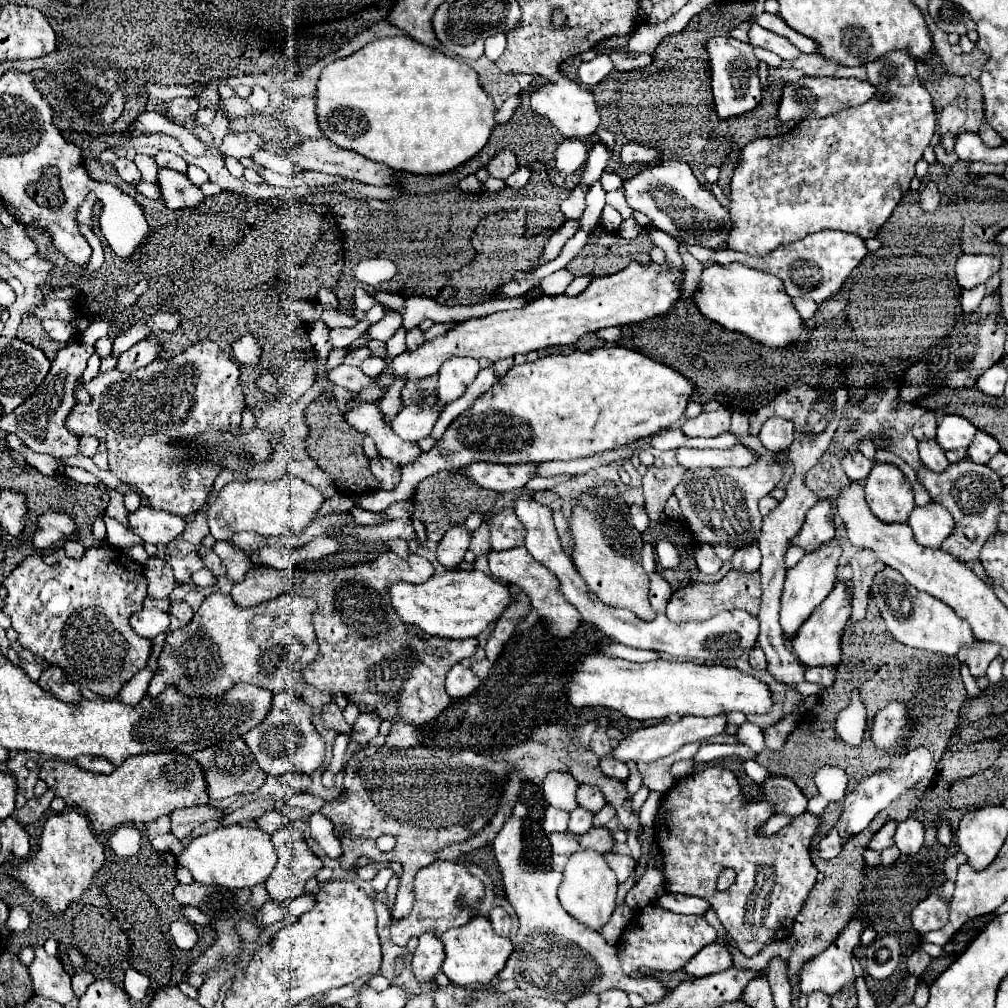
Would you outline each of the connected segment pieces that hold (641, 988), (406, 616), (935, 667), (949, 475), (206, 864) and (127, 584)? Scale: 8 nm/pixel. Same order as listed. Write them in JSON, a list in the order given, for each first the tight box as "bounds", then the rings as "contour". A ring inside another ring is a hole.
[{"bounds":[494,816,668,1004],"contour":[[[510,816],[510,820],[494,839],[494,854],[504,874],[506,896],[520,920],[514,952],[502,976],[498,976],[500,980],[516,980],[520,988],[532,988],[532,996],[560,1002],[568,1002],[570,998],[574,998],[574,994],[602,994],[604,990],[612,988],[624,990],[628,994],[636,992],[650,1004],[660,1002],[668,994],[668,988],[654,976],[626,976],[620,968],[616,948],[610,946],[598,932],[586,928],[564,910],[556,894],[562,882],[562,874],[552,868],[540,868],[524,860],[522,818]]]},{"bounds":[388,570,512,638],"contour":[[[446,570],[430,576],[422,584],[396,582],[388,588],[392,608],[404,624],[418,626],[422,632],[442,638],[472,638],[488,630],[512,602],[508,586],[478,570]]]},{"bounds":[756,596,966,796],"contour":[[[870,596],[866,618],[862,622],[848,624],[846,630],[842,632],[842,662],[836,670],[836,682],[828,690],[818,694],[816,706],[800,718],[796,730],[788,736],[782,750],[778,752],[764,750],[756,756],[758,764],[764,764],[770,774],[790,778],[804,792],[804,796],[818,794],[818,788],[814,784],[814,774],[824,764],[832,764],[846,770],[850,778],[848,790],[854,790],[854,786],[862,778],[868,778],[878,772],[878,750],[874,748],[870,736],[866,736],[862,746],[854,748],[842,742],[834,730],[836,716],[842,708],[848,706],[850,694],[854,690],[860,692],[870,722],[880,708],[888,706],[894,700],[902,704],[906,702],[906,706],[910,708],[910,716],[926,716],[926,718],[918,718],[916,722],[914,746],[928,748],[936,758],[944,754],[948,740],[956,730],[958,712],[966,700],[966,690],[960,676],[946,676],[946,674],[960,674],[958,658],[956,656],[946,658],[934,652],[908,648],[896,642],[894,636],[888,632],[878,606],[872,604],[872,600],[874,598]]]},{"bounds":[918,458,1002,560],"contour":[[[968,458],[950,464],[946,472],[932,472],[922,468],[918,472],[920,484],[930,492],[932,500],[942,504],[954,518],[956,526],[954,532],[942,542],[942,550],[962,558],[962,560],[976,560],[978,550],[982,550],[982,542],[996,534],[996,516],[1000,514],[1002,504],[1002,482],[994,470],[984,464],[974,464]]]},{"bounds":[178,826,276,888],"contour":[[[226,826],[216,828],[196,840],[178,858],[180,866],[186,866],[194,880],[200,884],[218,884],[224,888],[252,888],[266,882],[270,872],[276,866],[276,852],[270,840],[270,834],[254,826]]]},{"bounds":[4,546,152,698],"contour":[[[92,546],[84,552],[82,560],[64,558],[54,566],[44,564],[40,556],[28,556],[4,580],[4,586],[8,590],[4,614],[12,620],[20,646],[42,656],[48,664],[62,666],[76,686],[114,698],[132,674],[146,666],[152,642],[134,634],[128,624],[128,616],[140,610],[146,598],[146,578],[142,578],[142,566],[118,552],[118,548]]]}]

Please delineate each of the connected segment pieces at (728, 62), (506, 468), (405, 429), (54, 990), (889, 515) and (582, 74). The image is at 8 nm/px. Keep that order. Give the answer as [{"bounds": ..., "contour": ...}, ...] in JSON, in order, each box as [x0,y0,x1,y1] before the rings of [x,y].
[{"bounds":[704,38,762,120],"contour":[[[710,38],[704,48],[710,62],[710,88],[718,116],[724,120],[756,108],[762,100],[762,86],[758,80],[758,58],[754,56],[754,48],[734,38]]]},{"bounds":[464,462,536,492],"contour":[[[474,462],[472,466],[464,468],[464,472],[474,478],[480,486],[506,492],[506,490],[522,490],[528,480],[536,476],[536,464],[492,464],[492,462]]]},{"bounds":[392,404,440,440],"contour":[[[410,404],[404,406],[404,410],[392,420],[392,430],[396,436],[400,436],[402,440],[420,440],[430,436],[434,424],[440,418],[440,404],[432,404],[432,406],[424,406],[424,404]]]},{"bounds":[30,946,74,1004],"contour":[[[42,946],[34,948],[34,960],[30,964],[30,978],[34,982],[34,992],[44,998],[52,998],[60,1004],[68,1004],[74,998],[70,986],[70,976],[58,958],[44,952]]]},{"bounds":[864,464,916,522],"contour":[[[874,464],[864,492],[868,508],[882,522],[908,522],[916,506],[910,482],[894,464]]]},{"bounds":[578,54,612,86],"contour":[[[600,54],[600,56],[596,56],[594,60],[582,62],[582,64],[578,66],[578,78],[580,78],[580,82],[586,84],[586,86],[594,86],[594,84],[598,84],[610,70],[612,70],[612,62],[610,62],[608,54]]]}]

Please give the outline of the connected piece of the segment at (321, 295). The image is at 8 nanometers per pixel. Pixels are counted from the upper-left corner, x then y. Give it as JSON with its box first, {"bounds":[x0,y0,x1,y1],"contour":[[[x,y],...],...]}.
{"bounds":[316,287,339,309],"contour":[[[321,287],[316,295],[317,302],[324,309],[337,309],[339,301],[336,294],[331,289]]]}

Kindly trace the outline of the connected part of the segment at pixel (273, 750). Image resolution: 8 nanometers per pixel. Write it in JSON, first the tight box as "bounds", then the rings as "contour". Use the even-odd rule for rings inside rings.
{"bounds":[244,686,326,776],"contour":[[[288,686],[284,692],[274,696],[274,704],[272,704],[272,710],[268,712],[266,720],[260,726],[256,726],[254,730],[250,730],[248,734],[244,734],[244,740],[250,746],[258,766],[266,774],[272,774],[272,776],[280,776],[290,770],[312,774],[324,762],[326,746],[314,726],[312,706],[292,686]]]}

